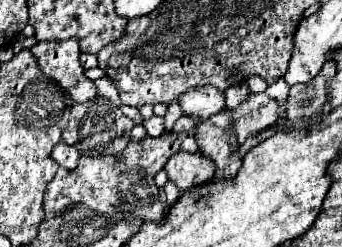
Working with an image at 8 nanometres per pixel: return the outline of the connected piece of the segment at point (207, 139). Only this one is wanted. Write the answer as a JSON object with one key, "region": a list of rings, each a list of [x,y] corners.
{"region":[[[226,109],[204,119],[198,125],[196,139],[204,157],[216,167],[216,179],[232,179],[238,175],[242,157],[236,153],[236,135],[230,129],[230,113]]]}

